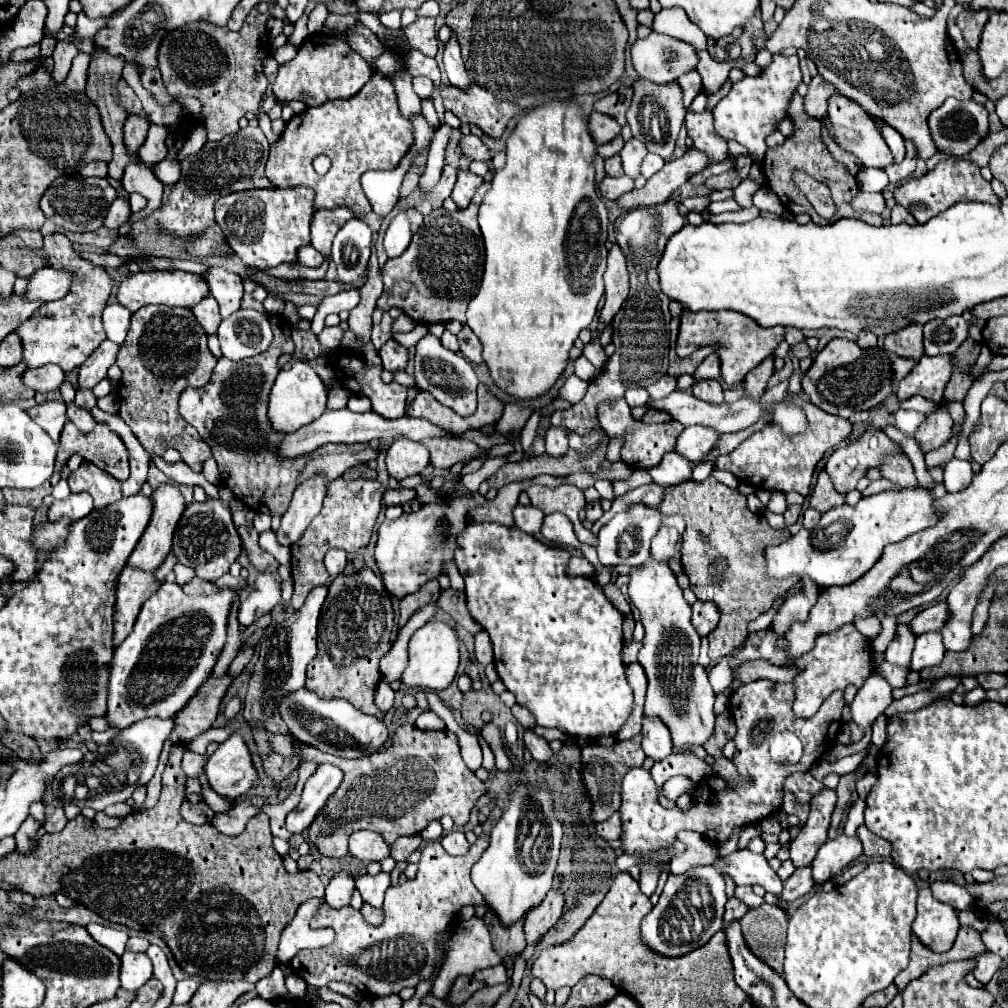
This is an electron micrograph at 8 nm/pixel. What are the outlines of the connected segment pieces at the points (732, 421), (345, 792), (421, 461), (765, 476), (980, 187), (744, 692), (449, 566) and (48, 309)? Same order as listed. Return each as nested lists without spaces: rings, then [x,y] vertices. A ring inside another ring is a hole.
[[[680,389],[674,391],[674,393],[672,393],[670,397],[666,397],[666,399],[660,399],[660,401],[650,399],[650,401],[646,403],[646,407],[648,407],[648,409],[654,409],[654,411],[666,411],[672,419],[680,421],[684,427],[688,427],[688,425],[704,425],[704,427],[710,427],[710,429],[714,429],[714,431],[718,431],[718,433],[742,431],[742,429],[754,425],[754,423],[760,419],[760,415],[762,415],[760,401],[752,401],[750,397],[742,397],[742,399],[738,399],[738,401],[732,403],[732,405],[726,405],[726,403],[722,403],[722,405],[708,405],[706,401],[700,401],[700,399],[696,399],[694,395],[690,395],[690,393],[686,393],[686,391],[680,391]]]
[[[402,725],[394,733],[390,747],[356,761],[334,757],[334,755],[322,753],[314,747],[304,745],[304,759],[308,757],[312,757],[312,761],[316,763],[334,763],[344,773],[340,787],[334,791],[334,795],[328,797],[326,805],[318,811],[316,819],[306,831],[306,841],[312,847],[316,847],[318,853],[324,857],[334,857],[334,859],[344,857],[348,853],[348,837],[360,829],[376,831],[378,835],[382,835],[382,839],[388,845],[392,845],[398,837],[418,835],[430,821],[440,819],[442,815],[450,815],[456,827],[464,827],[470,819],[472,807],[486,793],[486,785],[466,767],[460,755],[460,745],[458,745],[456,735],[447,729],[428,731],[420,730],[414,725]]]
[[[400,437],[386,451],[386,467],[390,477],[402,481],[404,477],[418,475],[430,463],[428,449],[416,441]]]
[[[794,395],[792,401],[802,409],[808,411],[808,431],[802,435],[784,435],[780,427],[776,425],[766,425],[764,429],[752,433],[748,439],[744,439],[732,453],[722,455],[716,459],[716,469],[730,471],[744,483],[750,483],[752,487],[758,489],[770,489],[770,491],[798,491],[800,495],[808,495],[810,491],[810,481],[812,473],[816,469],[816,463],[822,459],[822,455],[836,445],[840,445],[850,433],[852,433],[852,423],[844,417],[830,415],[816,405],[812,405],[804,395],[798,397]]]
[[[964,159],[940,161],[926,175],[918,177],[918,179],[908,179],[906,190],[904,190],[904,186],[898,187],[894,191],[894,199],[904,209],[908,209],[918,223],[926,223],[928,219],[936,217],[938,213],[946,211],[948,207],[952,207],[958,201],[986,201],[986,203],[998,203],[1000,201],[994,195],[990,183],[986,179],[982,179],[980,167],[976,167],[976,163],[964,161]]]
[[[752,681],[752,683],[746,683],[742,685],[738,691],[732,693],[730,697],[730,713],[734,717],[734,723],[736,723],[736,737],[734,737],[734,743],[736,743],[736,753],[732,757],[732,763],[736,765],[738,773],[740,773],[740,781],[726,781],[726,779],[720,779],[720,777],[706,777],[704,781],[700,781],[700,785],[696,787],[694,791],[694,797],[692,797],[692,807],[690,809],[664,809],[660,803],[658,803],[658,797],[656,797],[656,783],[650,775],[650,771],[646,769],[632,769],[624,781],[622,781],[622,807],[620,807],[620,817],[622,817],[622,835],[620,835],[620,841],[622,841],[622,851],[626,855],[634,855],[634,857],[648,857],[656,851],[664,851],[664,849],[670,849],[676,841],[678,841],[678,833],[688,829],[688,831],[698,831],[698,833],[704,833],[706,839],[710,839],[712,843],[716,845],[722,845],[726,843],[734,829],[746,825],[746,823],[756,823],[756,821],[762,821],[770,815],[774,815],[780,807],[782,807],[782,787],[784,787],[784,781],[788,775],[796,773],[796,771],[808,771],[810,765],[820,759],[822,755],[828,753],[828,749],[832,747],[832,735],[830,735],[830,727],[838,727],[840,731],[840,713],[842,713],[842,707],[844,707],[844,693],[842,691],[834,691],[820,707],[820,711],[810,717],[810,719],[796,719],[794,711],[792,711],[792,703],[794,703],[794,685],[792,683],[774,683],[774,681]],[[784,731],[790,731],[794,733],[796,737],[800,737],[800,743],[804,747],[804,753],[800,757],[798,763],[776,763],[770,755],[770,739],[776,735],[776,733],[784,733]]]
[[[474,493],[472,499],[446,499],[444,503],[428,503],[422,505],[416,513],[410,515],[400,515],[394,521],[384,521],[380,525],[378,531],[378,543],[374,549],[374,561],[378,565],[378,571],[382,575],[382,581],[388,589],[390,595],[402,599],[410,593],[414,593],[422,583],[436,579],[442,571],[448,573],[448,577],[452,579],[452,589],[460,589],[463,591],[465,583],[463,577],[460,577],[456,565],[454,565],[454,539],[450,539],[448,535],[454,535],[452,525],[448,523],[448,519],[444,519],[442,523],[438,523],[438,515],[456,515],[456,517],[464,517],[468,515],[470,509],[474,509],[476,505],[482,505],[486,499],[478,493]]]
[[[52,233],[50,237],[44,237],[44,251],[48,253],[48,265],[52,269],[64,269],[72,273],[70,291],[60,301],[44,303],[28,321],[16,329],[16,333],[20,335],[24,347],[22,363],[28,369],[56,363],[64,373],[68,373],[78,369],[106,339],[102,327],[102,309],[106,307],[106,301],[112,293],[114,279],[106,273],[104,267],[98,267],[74,253],[72,243],[64,233]]]

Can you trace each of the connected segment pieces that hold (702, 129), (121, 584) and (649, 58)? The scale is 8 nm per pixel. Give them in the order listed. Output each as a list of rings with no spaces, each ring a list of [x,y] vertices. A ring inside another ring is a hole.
[[[710,111],[686,113],[686,129],[688,129],[688,137],[694,141],[692,149],[706,153],[706,157],[710,161],[720,163],[720,161],[724,161],[728,157],[728,145],[714,131]]]
[[[124,567],[116,585],[114,603],[114,637],[112,647],[118,647],[134,627],[142,603],[158,589],[154,573],[140,573],[140,569]]]
[[[650,33],[632,45],[632,65],[640,77],[656,83],[668,83],[696,67],[696,49],[662,33]]]

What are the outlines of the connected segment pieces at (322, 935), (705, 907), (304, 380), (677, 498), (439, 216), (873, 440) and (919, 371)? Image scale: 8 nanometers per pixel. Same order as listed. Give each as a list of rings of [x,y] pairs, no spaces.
[[[312,899],[306,901],[298,907],[294,919],[284,927],[278,943],[278,953],[276,961],[278,963],[288,963],[298,951],[308,949],[308,947],[320,947],[320,945],[330,945],[332,943],[332,929],[312,929],[310,919],[314,917],[318,905],[324,903],[324,899]]]
[[[698,867],[678,877],[670,875],[658,905],[654,905],[640,923],[642,943],[662,957],[682,957],[706,945],[706,941],[722,929],[726,905],[724,889],[724,879],[716,867]]]
[[[296,361],[290,369],[282,369],[268,397],[268,419],[278,433],[292,433],[302,425],[318,419],[326,411],[326,387],[308,363]]]
[[[708,477],[702,483],[686,481],[686,483],[668,487],[666,497],[660,505],[660,511],[664,515],[678,513],[684,517],[686,531],[684,531],[684,543],[682,543],[682,567],[684,567],[684,573],[690,577],[690,589],[694,591],[694,595],[700,601],[710,601],[720,611],[720,621],[718,621],[716,629],[712,629],[708,635],[708,639],[710,639],[708,655],[716,663],[718,659],[730,655],[732,649],[744,641],[744,637],[748,635],[748,623],[752,619],[756,619],[758,615],[768,611],[774,605],[776,597],[784,595],[790,587],[794,587],[800,581],[798,577],[790,577],[790,579],[766,577],[766,561],[764,561],[766,547],[780,545],[784,541],[788,541],[792,535],[788,529],[770,527],[764,515],[754,515],[748,509],[744,495],[740,495],[736,489],[730,489],[722,483],[718,483],[714,477]]]
[[[484,181],[466,209],[454,213],[434,209],[424,217],[424,223],[414,233],[408,249],[400,257],[388,259],[380,271],[384,281],[384,291],[376,303],[380,309],[388,311],[386,305],[398,307],[418,325],[446,323],[454,319],[462,325],[466,323],[466,307],[478,291],[484,269],[484,241],[476,217],[488,189],[490,183]]]
[[[866,431],[856,443],[848,447],[838,447],[824,471],[830,475],[836,491],[846,495],[856,489],[856,483],[866,475],[868,469],[880,467],[882,457],[888,453],[896,453],[896,445],[886,439],[882,431]]]
[[[924,355],[914,369],[898,383],[898,399],[908,399],[912,395],[922,395],[934,403],[942,401],[942,391],[952,377],[952,357],[950,355]]]

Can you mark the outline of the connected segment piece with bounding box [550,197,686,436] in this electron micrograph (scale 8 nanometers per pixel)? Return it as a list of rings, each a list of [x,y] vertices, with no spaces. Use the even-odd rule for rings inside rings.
[[[670,197],[662,205],[652,207],[636,207],[628,213],[622,213],[616,221],[616,241],[626,255],[628,271],[630,271],[630,295],[622,309],[616,313],[612,327],[612,343],[616,345],[614,355],[604,365],[598,379],[590,381],[590,387],[584,399],[572,405],[566,411],[554,411],[550,422],[552,426],[566,429],[567,434],[576,433],[580,436],[588,433],[598,425],[596,405],[600,401],[622,397],[630,387],[648,387],[656,383],[668,371],[668,295],[662,293],[658,285],[656,265],[666,247],[666,241],[686,225],[686,219],[678,213],[678,197]]]

